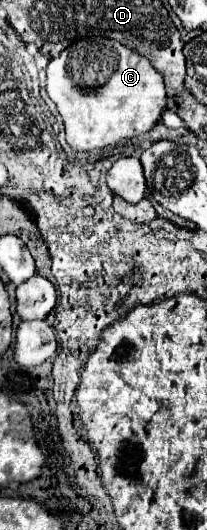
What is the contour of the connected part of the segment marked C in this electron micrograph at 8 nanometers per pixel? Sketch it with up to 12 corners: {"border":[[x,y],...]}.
{"border":[[102,36],[50,60],[72,150],[146,134],[168,96],[144,56]]}

